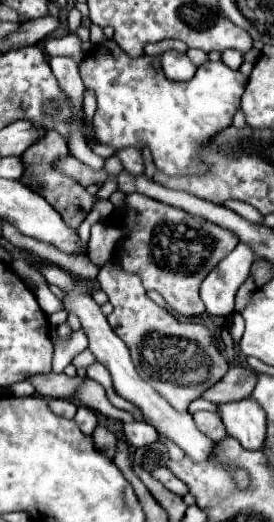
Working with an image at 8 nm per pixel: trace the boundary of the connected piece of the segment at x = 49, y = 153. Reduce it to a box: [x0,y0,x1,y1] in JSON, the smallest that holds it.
[22,132,97,230]

